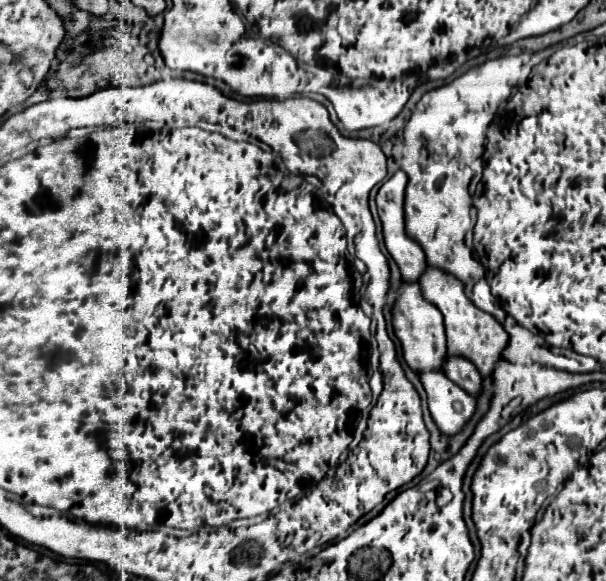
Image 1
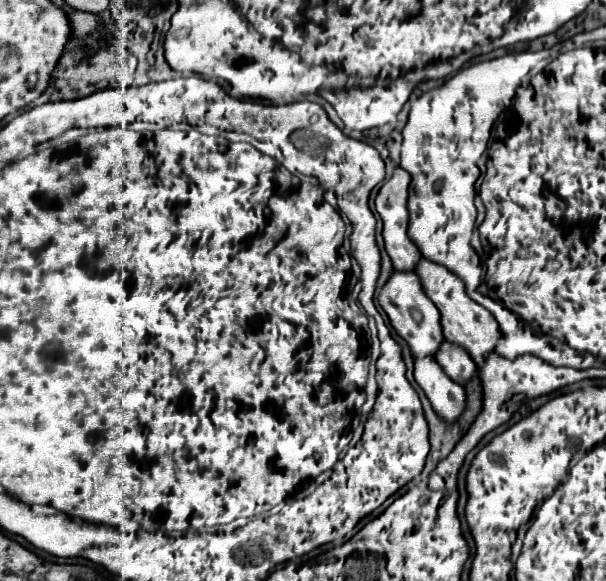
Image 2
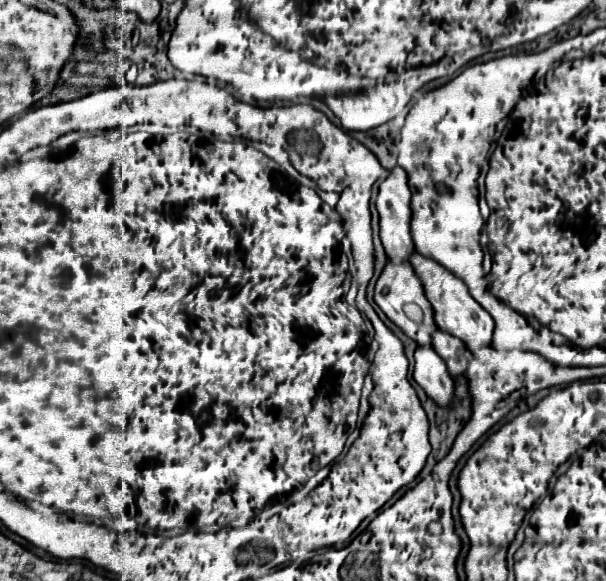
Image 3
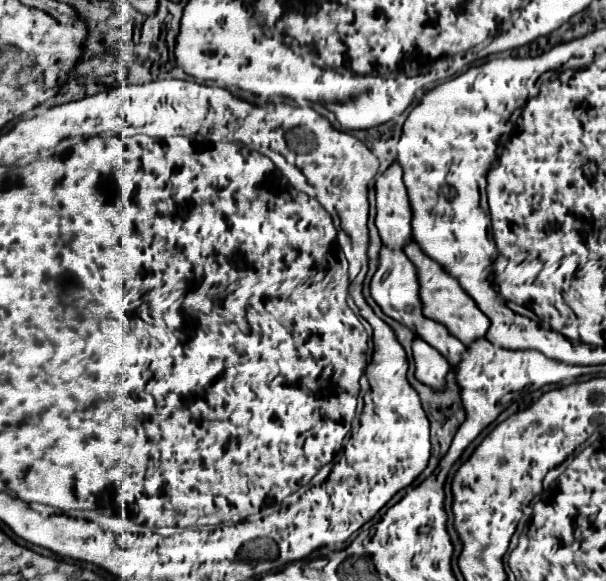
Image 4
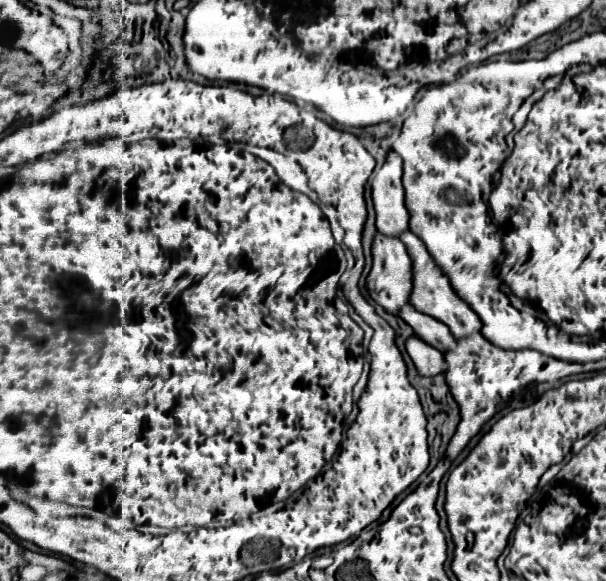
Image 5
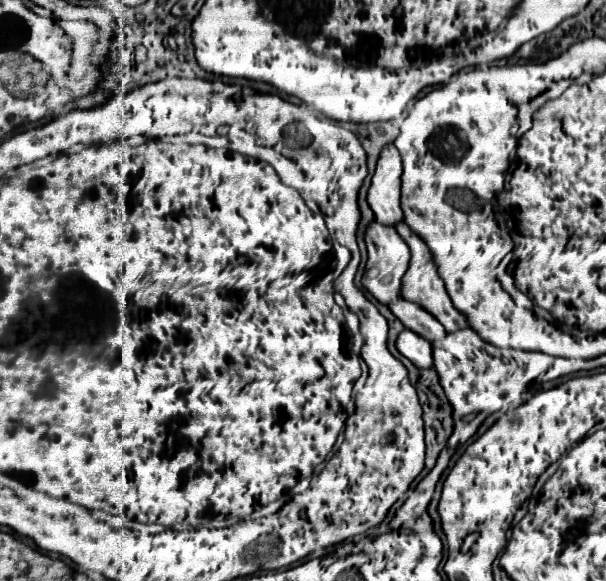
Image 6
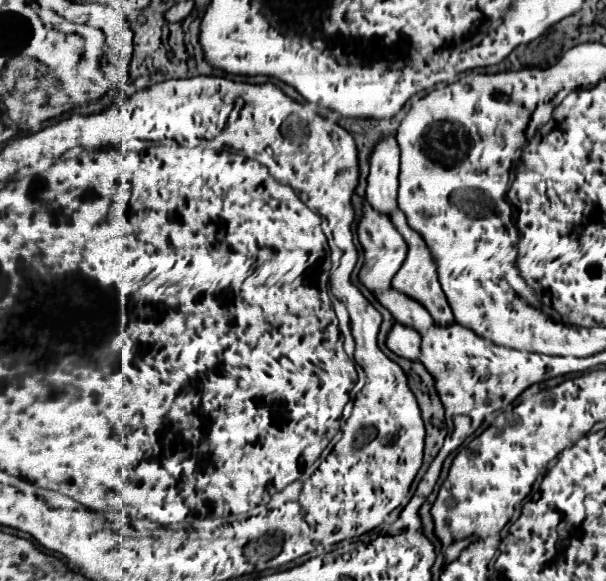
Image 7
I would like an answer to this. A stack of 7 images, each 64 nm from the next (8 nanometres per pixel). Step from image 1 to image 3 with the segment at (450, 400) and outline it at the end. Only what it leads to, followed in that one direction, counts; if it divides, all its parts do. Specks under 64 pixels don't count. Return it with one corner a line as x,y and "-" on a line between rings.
418,348
416,354
416,366
414,366
414,380
440,404
440,408
448,408
452,400
456,398
456,386
450,378
444,360
434,352
434,348

